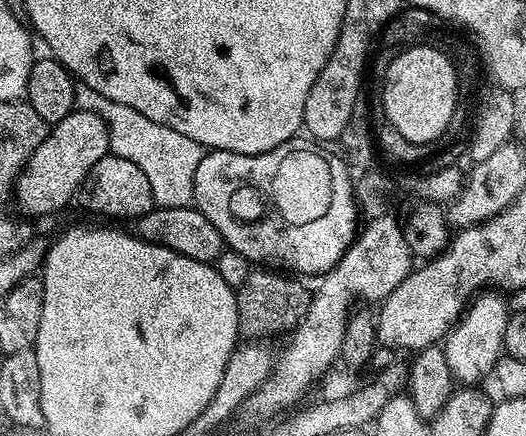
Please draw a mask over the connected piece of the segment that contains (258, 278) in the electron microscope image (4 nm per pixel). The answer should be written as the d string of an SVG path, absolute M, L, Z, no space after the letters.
M252 271L249 279L238 286L237 315L239 316L239 331L244 338L272 339L278 333L290 334L295 326L303 320L311 305L312 294L299 280L279 271Z

